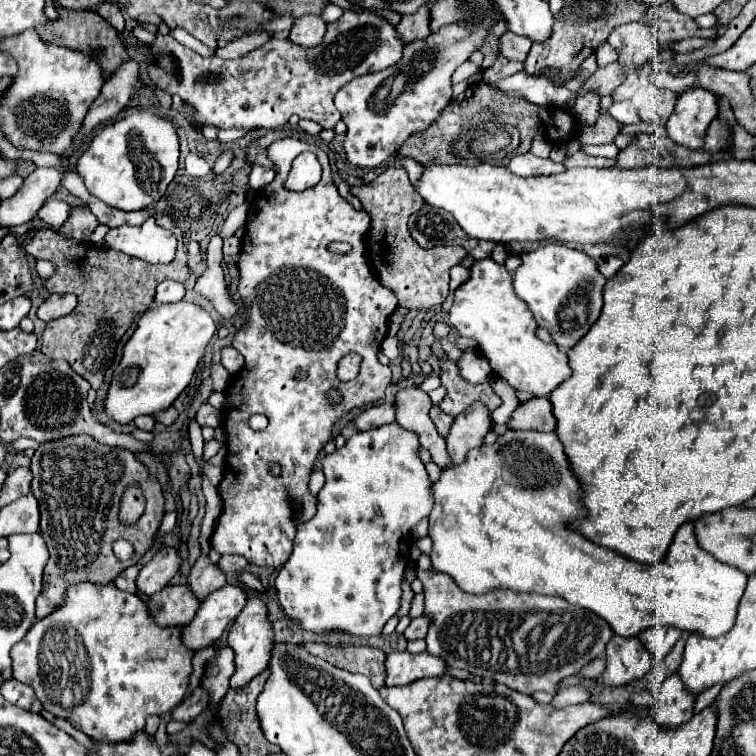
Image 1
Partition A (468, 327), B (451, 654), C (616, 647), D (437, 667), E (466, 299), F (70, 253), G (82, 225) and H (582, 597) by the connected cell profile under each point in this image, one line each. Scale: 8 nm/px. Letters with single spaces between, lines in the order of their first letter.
A E
B
C
D
F
G
H

